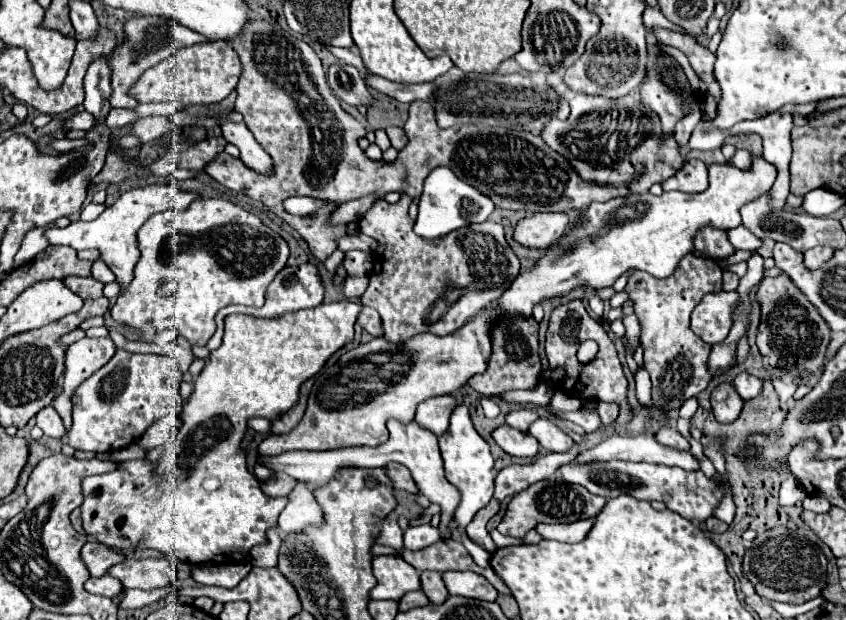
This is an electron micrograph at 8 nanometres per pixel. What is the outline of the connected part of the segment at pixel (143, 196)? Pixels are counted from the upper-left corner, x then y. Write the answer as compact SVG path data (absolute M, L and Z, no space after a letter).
M151 184L151 186L143 186L143 188L133 188L125 194L121 194L121 198L109 206L99 218L91 220L91 222L71 222L67 228L57 228L51 226L47 230L47 240L49 244L63 244L63 246L71 246L75 250L85 250L85 248L97 248L103 254L105 264L113 270L113 274L117 276L117 282L123 288L127 288L127 284L131 282L133 276L133 266L139 258L139 250L137 250L137 230L143 226L143 222L157 212L165 212L165 210L183 210L189 208L191 202L195 202L197 198L201 198L201 194L197 192L185 192L181 188L177 188L175 184Z

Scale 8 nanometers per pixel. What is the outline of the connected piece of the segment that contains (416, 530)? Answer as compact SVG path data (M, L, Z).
M431 524L413 526L403 532L405 550L421 550L421 548L427 548L427 546L439 542L439 540L443 540L443 532L439 532Z

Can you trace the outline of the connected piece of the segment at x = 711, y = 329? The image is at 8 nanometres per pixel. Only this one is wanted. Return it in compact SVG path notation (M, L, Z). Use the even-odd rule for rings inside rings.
M735 292L707 294L691 314L691 330L707 344L717 344L727 338L731 330L731 314L737 304Z

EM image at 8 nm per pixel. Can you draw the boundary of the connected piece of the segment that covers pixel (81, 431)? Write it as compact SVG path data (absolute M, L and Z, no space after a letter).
M117 350L109 364L73 392L73 428L67 434L67 442L87 452L111 452L129 446L155 420L181 410L179 384L181 372L171 358Z

